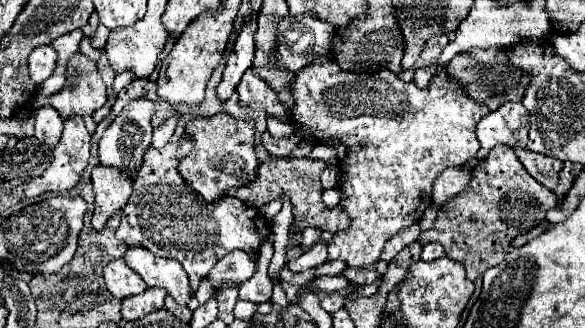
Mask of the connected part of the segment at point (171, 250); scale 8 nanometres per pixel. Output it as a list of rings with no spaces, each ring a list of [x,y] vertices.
[[[172,141],[162,149],[150,149],[144,155],[144,163],[134,177],[132,195],[122,211],[122,223],[116,229],[118,239],[130,247],[146,247],[158,257],[174,257],[180,261],[190,279],[190,291],[196,293],[200,281],[208,277],[210,269],[226,253],[234,249],[246,251],[252,261],[258,261],[262,241],[268,239],[268,225],[260,211],[242,203],[242,199],[226,197],[218,203],[204,201],[192,187],[178,175],[180,157],[186,157],[192,149],[188,141]]]

